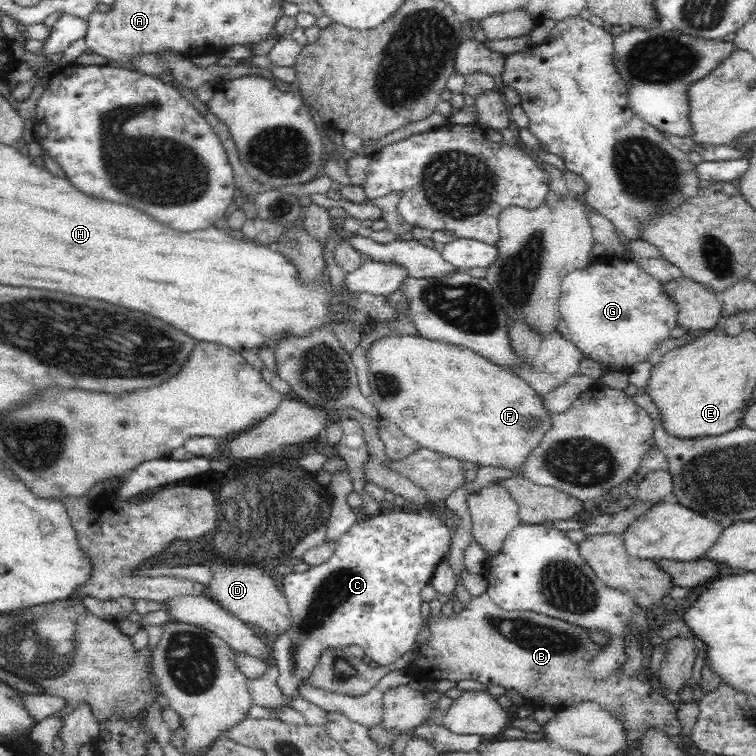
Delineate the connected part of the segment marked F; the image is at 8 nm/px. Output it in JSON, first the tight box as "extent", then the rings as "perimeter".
{"extent":[365,334,550,470],"perimeter":[[[393,334],[384,336],[370,344],[370,347],[365,350],[365,355],[368,361],[371,402],[382,417],[396,424],[396,426],[400,428],[400,431],[404,432],[404,435],[414,440],[416,445],[422,448],[428,448],[450,458],[456,458],[459,461],[465,460],[479,463],[482,467],[495,466],[510,469],[520,468],[522,470],[522,466],[524,466],[524,462],[526,462],[526,459],[530,456],[530,452],[538,446],[546,430],[550,430],[550,415],[548,415],[549,413],[542,407],[542,397],[538,396],[534,390],[530,388],[528,383],[518,378],[517,375],[512,374],[507,368],[486,360],[483,356],[480,356],[466,346],[422,338],[420,335]]]}

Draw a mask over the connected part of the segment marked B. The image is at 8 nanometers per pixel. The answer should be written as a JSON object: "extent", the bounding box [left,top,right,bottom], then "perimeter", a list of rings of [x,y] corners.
{"extent":[405,593,681,742],"perimeter":[[[484,593],[482,595],[478,595],[477,597],[472,597],[470,603],[463,607],[460,612],[453,612],[450,615],[444,615],[441,612],[437,614],[430,613],[426,619],[427,622],[427,634],[429,637],[425,641],[418,641],[415,644],[415,648],[412,650],[412,660],[405,666],[405,669],[409,672],[411,678],[415,678],[420,684],[424,684],[427,682],[436,682],[437,680],[475,680],[480,684],[484,684],[484,686],[504,686],[504,688],[514,688],[517,690],[521,696],[524,698],[526,704],[530,707],[537,708],[554,708],[554,709],[563,709],[566,707],[570,707],[573,705],[578,705],[584,702],[590,702],[598,704],[602,708],[602,710],[610,713],[612,716],[615,716],[620,723],[620,726],[623,726],[625,737],[627,738],[627,742],[635,741],[638,738],[642,738],[648,730],[659,730],[660,732],[665,732],[671,738],[676,739],[677,736],[681,733],[681,724],[679,721],[679,716],[676,716],[676,709],[672,708],[671,704],[668,704],[666,700],[664,700],[664,696],[660,696],[660,692],[658,694],[654,694],[654,685],[650,685],[650,679],[646,677],[644,673],[644,668],[640,670],[640,674],[638,676],[626,676],[622,670],[616,670],[614,674],[608,675],[607,678],[596,680],[588,673],[588,665],[589,662],[593,660],[594,657],[602,650],[602,646],[599,644],[592,643],[590,641],[590,637],[588,636],[589,631],[584,630],[580,626],[574,626],[573,623],[562,622],[557,618],[550,618],[544,614],[536,614],[535,612],[522,612],[520,610],[514,610],[512,612],[506,612],[501,608],[498,608],[492,599]]]}

